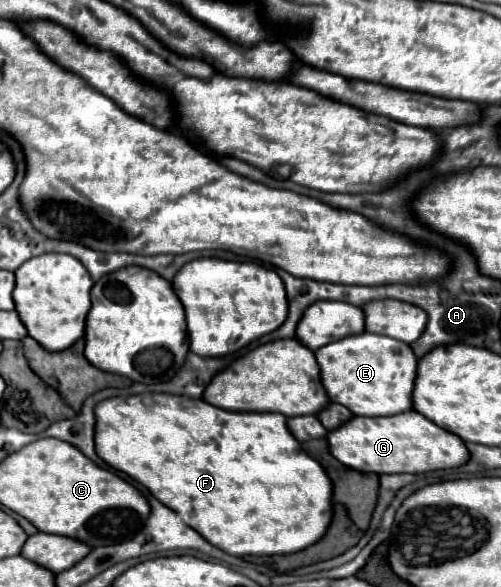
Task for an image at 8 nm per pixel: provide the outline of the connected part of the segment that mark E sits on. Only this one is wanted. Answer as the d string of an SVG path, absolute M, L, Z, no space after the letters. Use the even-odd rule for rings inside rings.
M364 331L318 349L316 359L330 399L346 405L354 415L386 417L412 409L418 359L410 345L386 335Z

